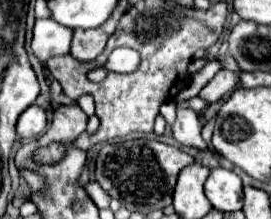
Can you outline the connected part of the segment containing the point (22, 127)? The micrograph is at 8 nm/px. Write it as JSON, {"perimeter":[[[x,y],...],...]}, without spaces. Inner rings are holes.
{"perimeter":[[[31,105],[29,109],[25,109],[17,121],[17,135],[21,139],[35,139],[43,133],[45,129],[45,111],[37,105]]]}

